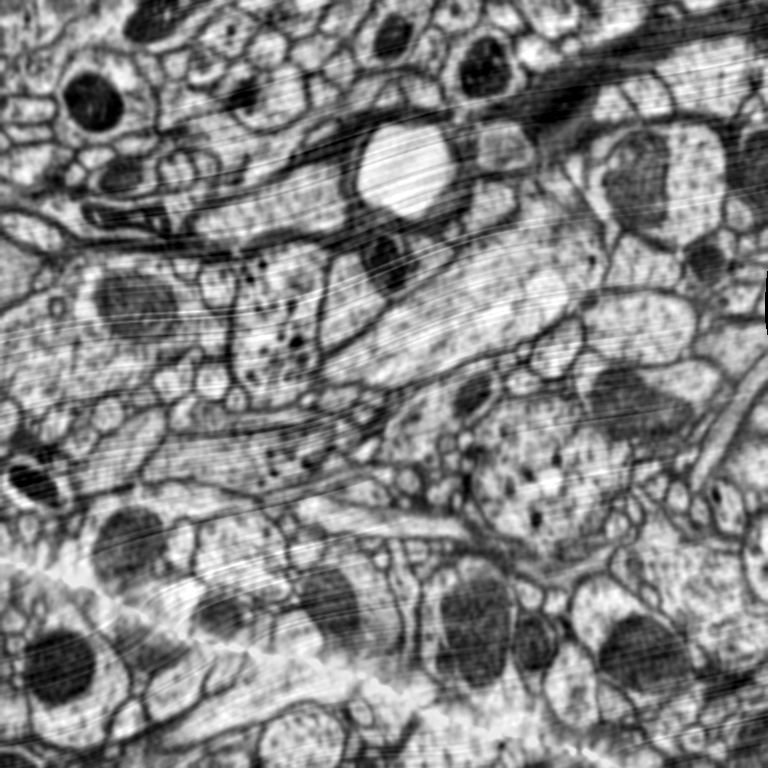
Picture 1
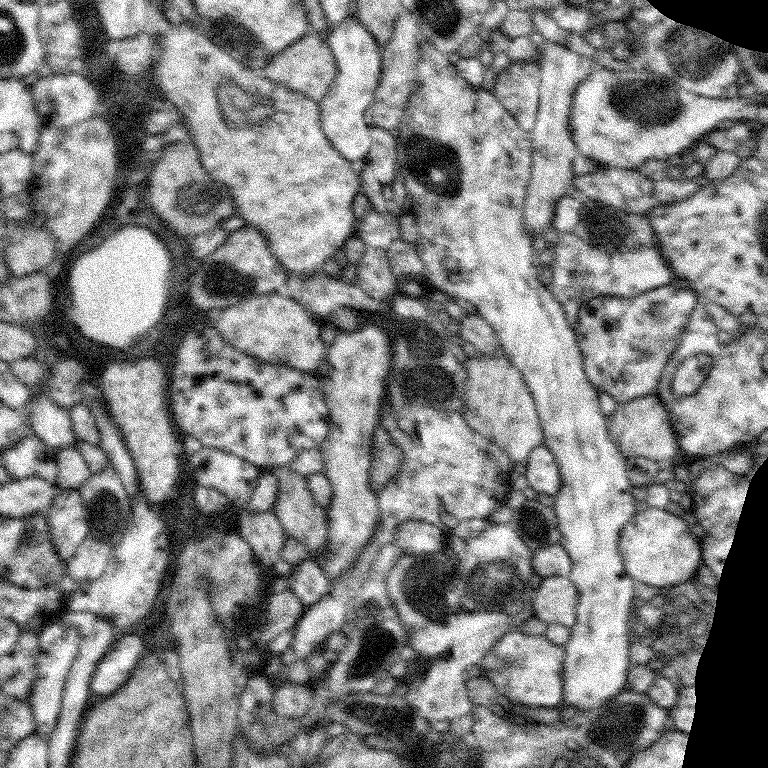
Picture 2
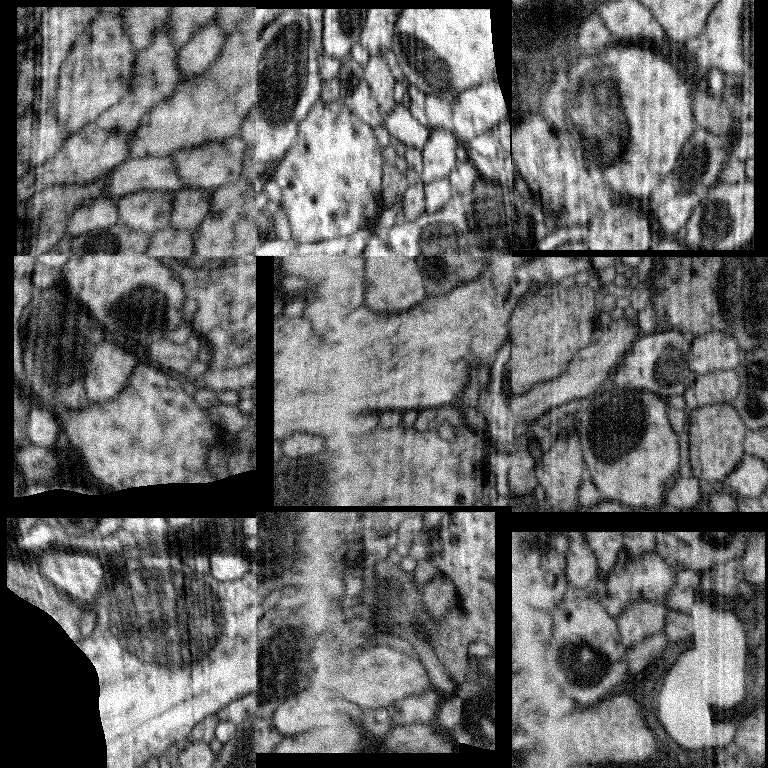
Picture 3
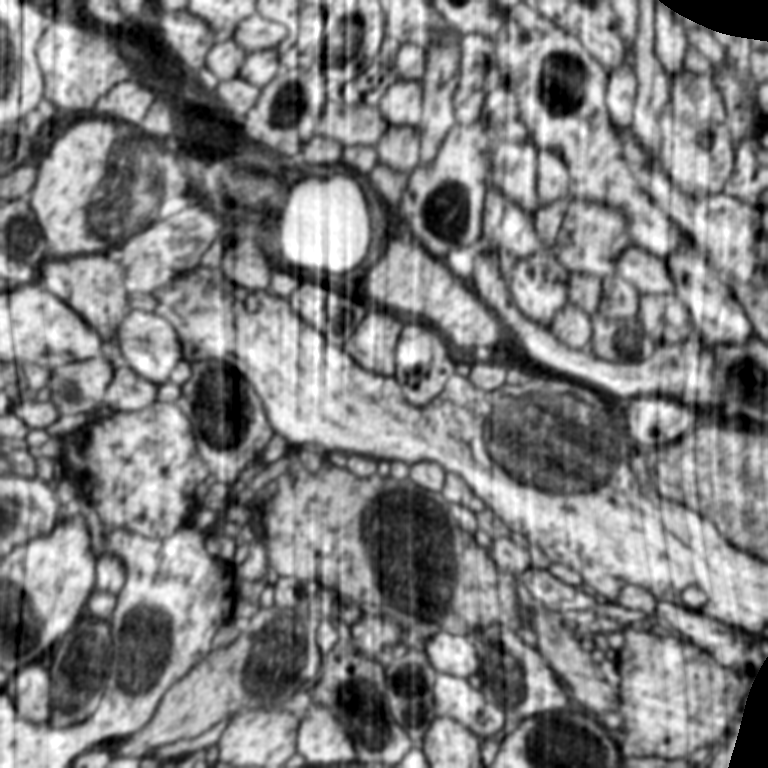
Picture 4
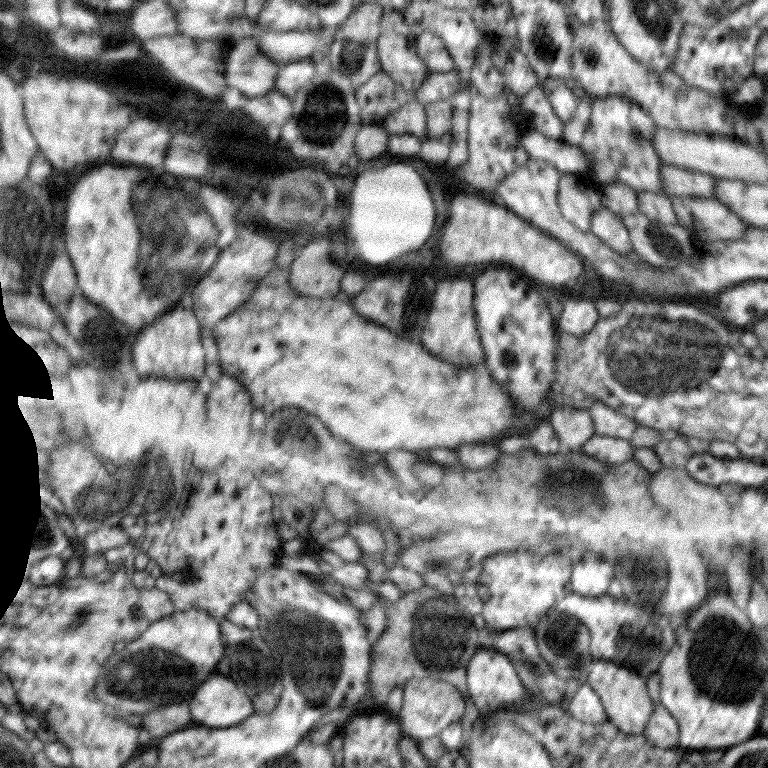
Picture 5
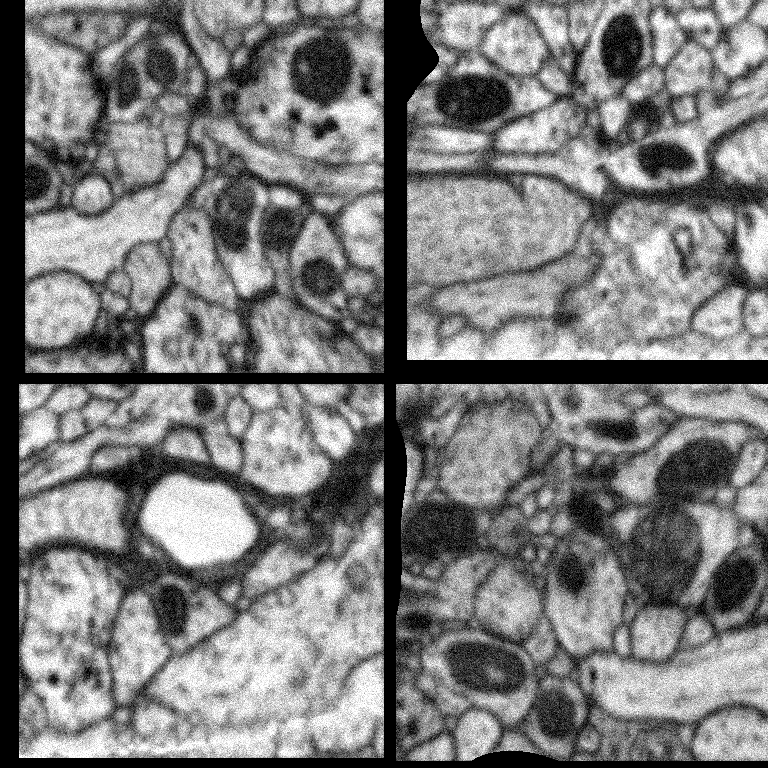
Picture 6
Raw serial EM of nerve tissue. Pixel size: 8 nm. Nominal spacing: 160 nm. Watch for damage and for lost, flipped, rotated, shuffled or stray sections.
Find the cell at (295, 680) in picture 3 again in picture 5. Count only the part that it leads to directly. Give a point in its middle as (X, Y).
(517, 644)

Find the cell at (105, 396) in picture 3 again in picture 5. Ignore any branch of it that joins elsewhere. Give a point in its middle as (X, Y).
(218, 705)

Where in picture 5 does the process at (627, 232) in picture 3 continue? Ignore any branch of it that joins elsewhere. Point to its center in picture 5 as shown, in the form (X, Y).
(173, 345)

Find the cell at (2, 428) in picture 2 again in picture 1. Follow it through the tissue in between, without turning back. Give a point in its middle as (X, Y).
(270, 48)

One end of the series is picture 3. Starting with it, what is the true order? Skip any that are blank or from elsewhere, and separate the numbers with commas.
3, 4, 5, 1, 6, 2

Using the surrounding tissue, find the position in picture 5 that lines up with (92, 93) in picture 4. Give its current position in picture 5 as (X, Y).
(92, 154)

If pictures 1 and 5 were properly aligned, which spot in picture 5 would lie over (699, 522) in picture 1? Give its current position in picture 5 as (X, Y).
(65, 582)

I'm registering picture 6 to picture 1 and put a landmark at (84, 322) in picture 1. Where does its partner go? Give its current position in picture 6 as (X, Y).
(625, 279)

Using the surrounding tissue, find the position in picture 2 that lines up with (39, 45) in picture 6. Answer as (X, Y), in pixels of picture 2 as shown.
(404, 510)

